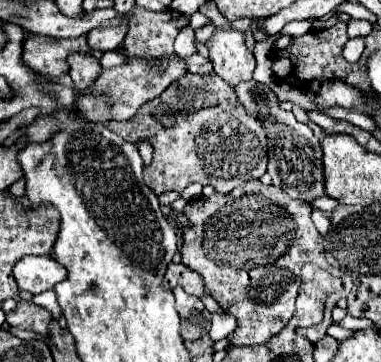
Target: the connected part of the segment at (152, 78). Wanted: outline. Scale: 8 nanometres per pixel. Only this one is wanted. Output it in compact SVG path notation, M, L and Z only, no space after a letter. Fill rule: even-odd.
M177 53L173 55L163 55L163 57L157 57L157 59L133 59L133 57L127 57L127 61L119 67L113 67L113 69L105 69L97 81L93 83L93 93L111 93L111 99L97 99L97 97L85 97L81 95L77 99L77 109L79 113L87 119L87 121L93 121L93 123L107 123L107 121L125 121L125 119L131 119L137 109L159 97L175 79L183 77L185 75L185 59L179 57Z

